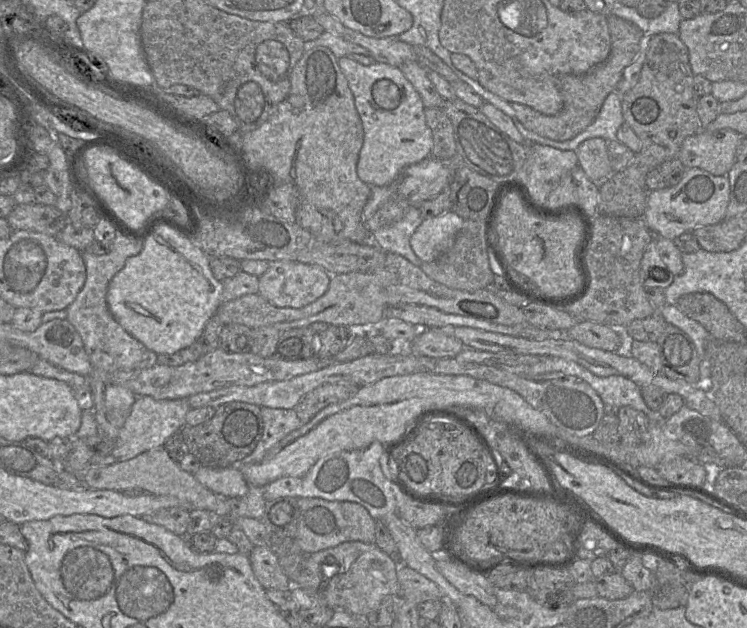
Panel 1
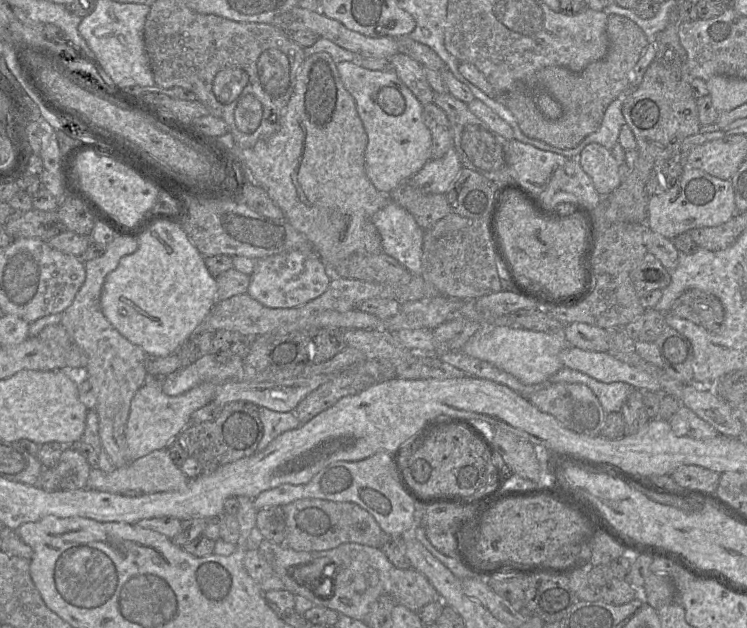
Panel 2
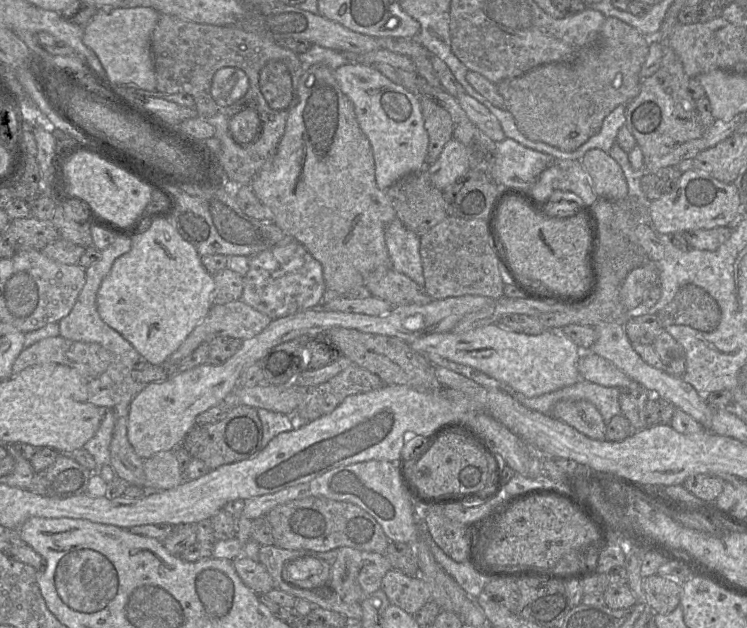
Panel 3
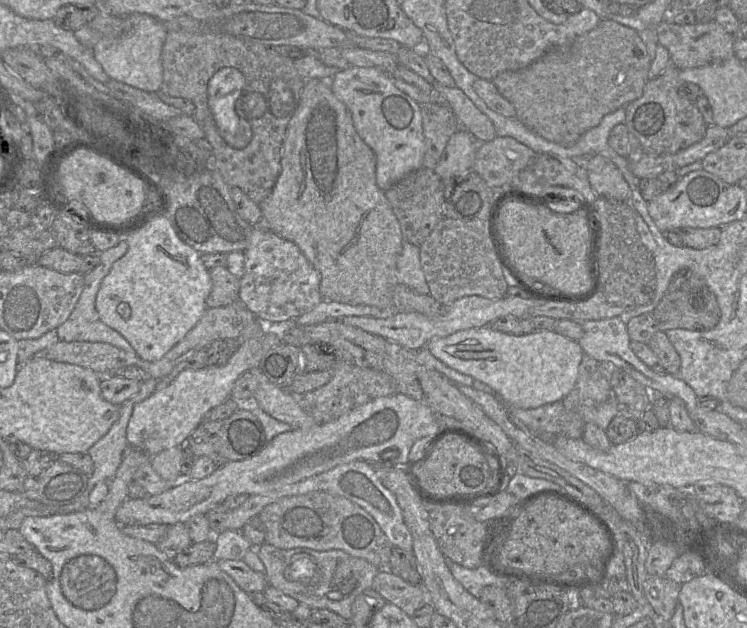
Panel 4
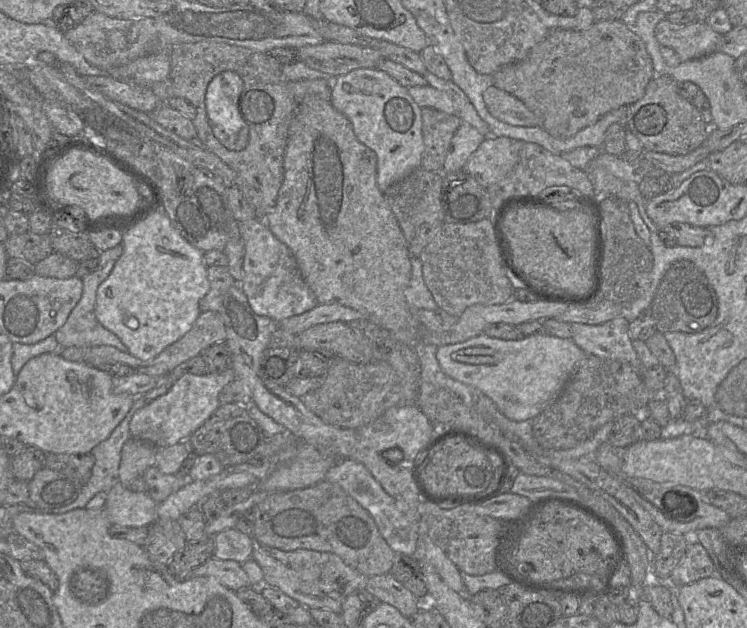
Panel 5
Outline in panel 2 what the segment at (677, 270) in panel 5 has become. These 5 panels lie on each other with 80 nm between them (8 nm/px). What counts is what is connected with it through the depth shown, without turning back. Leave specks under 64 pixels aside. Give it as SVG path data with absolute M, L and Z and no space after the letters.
M696 288L688 289L676 298L668 313L702 326L708 332L718 331L724 320L720 300Z

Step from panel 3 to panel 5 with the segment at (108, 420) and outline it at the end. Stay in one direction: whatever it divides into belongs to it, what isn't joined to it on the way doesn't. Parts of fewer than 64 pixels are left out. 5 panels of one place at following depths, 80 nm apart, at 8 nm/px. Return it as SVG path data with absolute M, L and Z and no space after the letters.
M146 394L139 395L124 417L124 419L112 431L110 436L101 441L92 450L95 458L92 474L83 485L77 499L64 507L53 509L53 513L66 513L75 509L85 508L88 502L99 492L108 493L119 483L119 467L121 452L124 443L131 437L130 421L134 414L150 401L145 399Z

